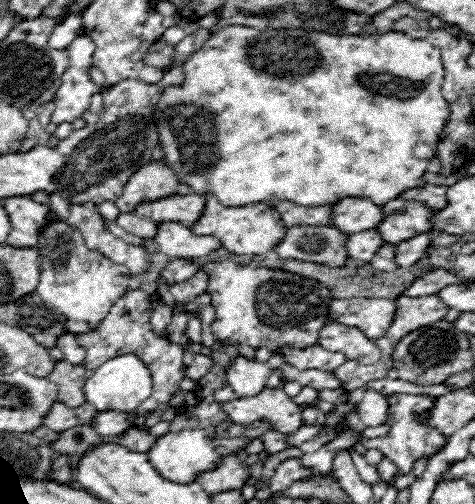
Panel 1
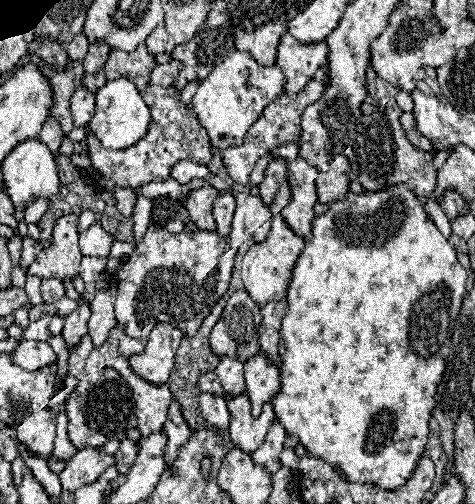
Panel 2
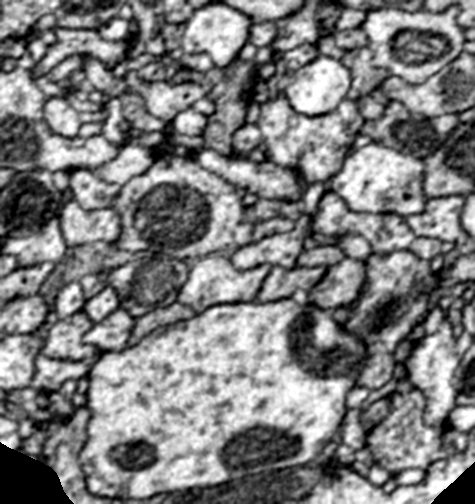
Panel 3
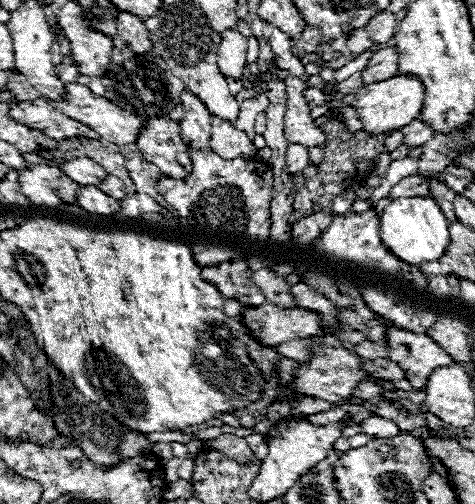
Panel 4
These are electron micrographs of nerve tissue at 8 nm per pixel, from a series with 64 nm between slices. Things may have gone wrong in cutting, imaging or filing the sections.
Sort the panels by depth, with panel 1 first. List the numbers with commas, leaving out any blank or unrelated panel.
1, 2, 3, 4

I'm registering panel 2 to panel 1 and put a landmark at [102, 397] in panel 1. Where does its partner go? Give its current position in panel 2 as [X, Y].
[112, 95]

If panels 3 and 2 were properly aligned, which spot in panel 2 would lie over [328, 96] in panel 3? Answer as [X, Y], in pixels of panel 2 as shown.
[131, 110]

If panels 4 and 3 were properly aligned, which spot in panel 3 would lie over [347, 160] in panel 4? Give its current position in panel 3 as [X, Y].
[226, 87]

